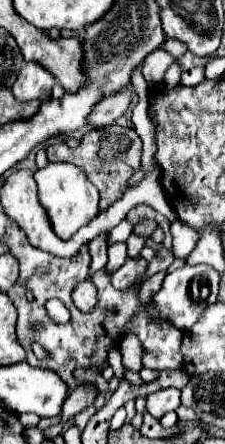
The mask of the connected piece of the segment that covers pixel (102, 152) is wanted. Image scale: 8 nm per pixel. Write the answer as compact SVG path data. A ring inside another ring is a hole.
M112 124L112 126L98 128L98 130L92 130L90 134L86 134L78 148L68 148L64 142L56 142L56 144L50 144L46 148L46 152L48 152L50 162L68 160L68 162L80 166L88 174L88 180L100 190L100 212L102 212L110 204L114 204L116 200L122 198L122 194L128 188L128 180L132 178L132 174L136 174L140 170L142 140L134 128Z

